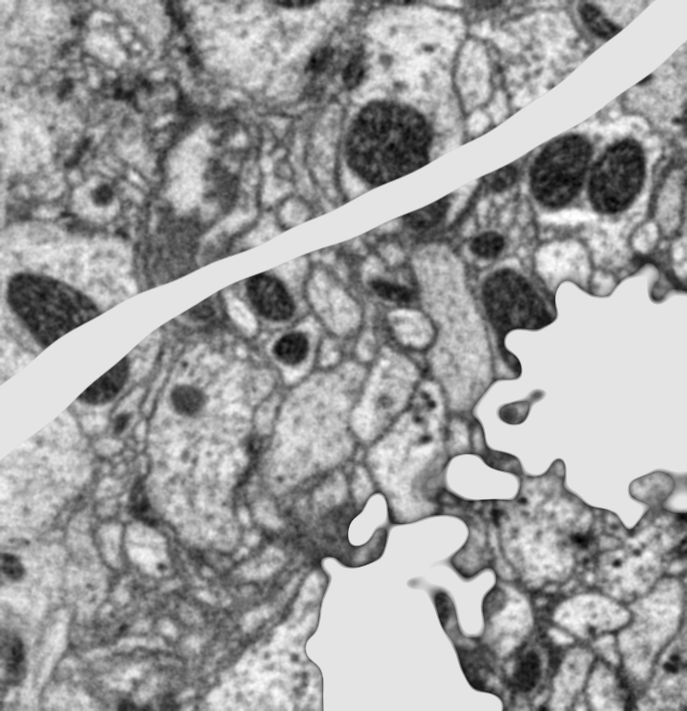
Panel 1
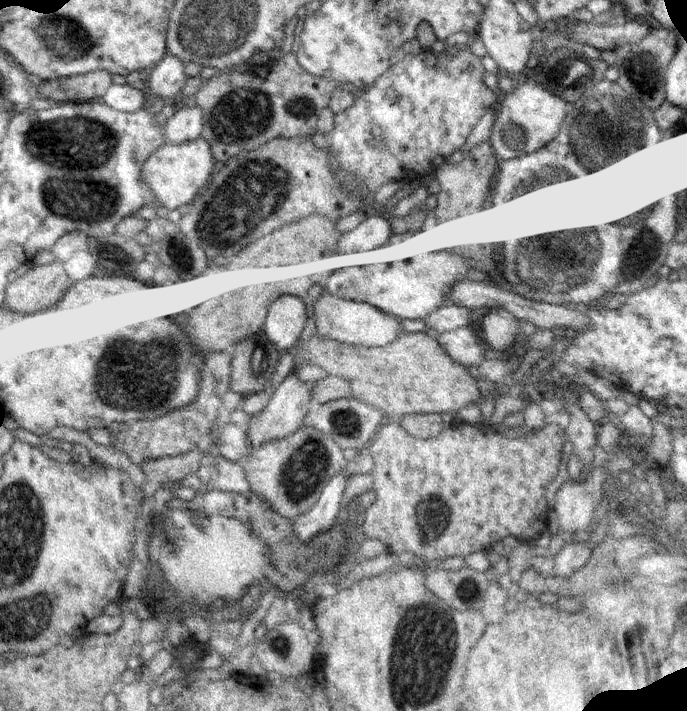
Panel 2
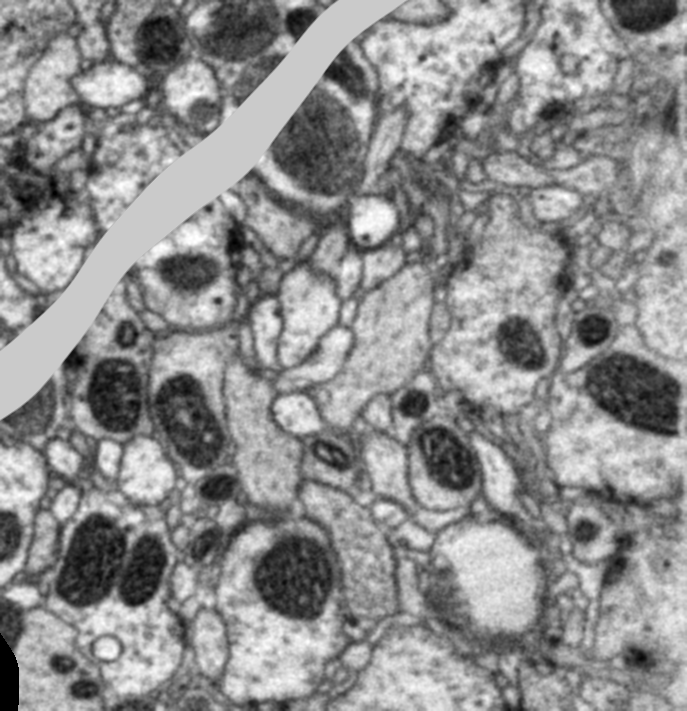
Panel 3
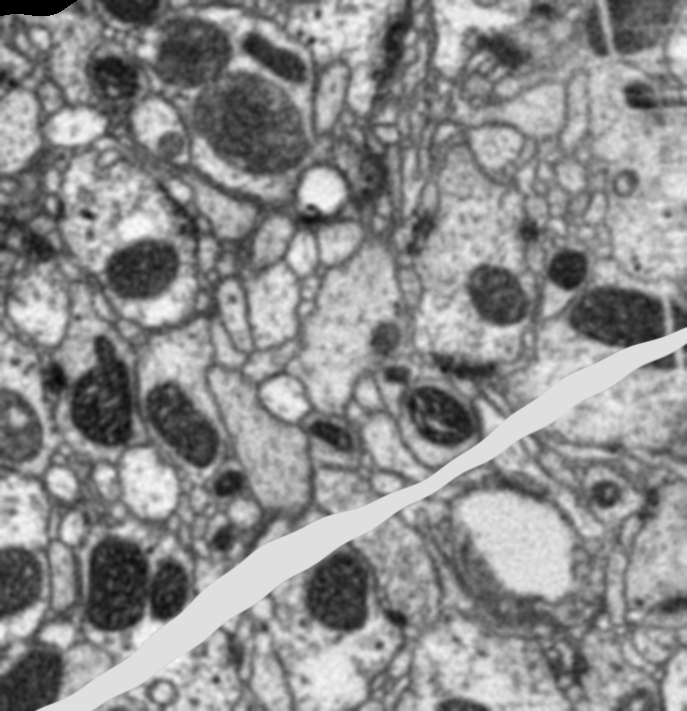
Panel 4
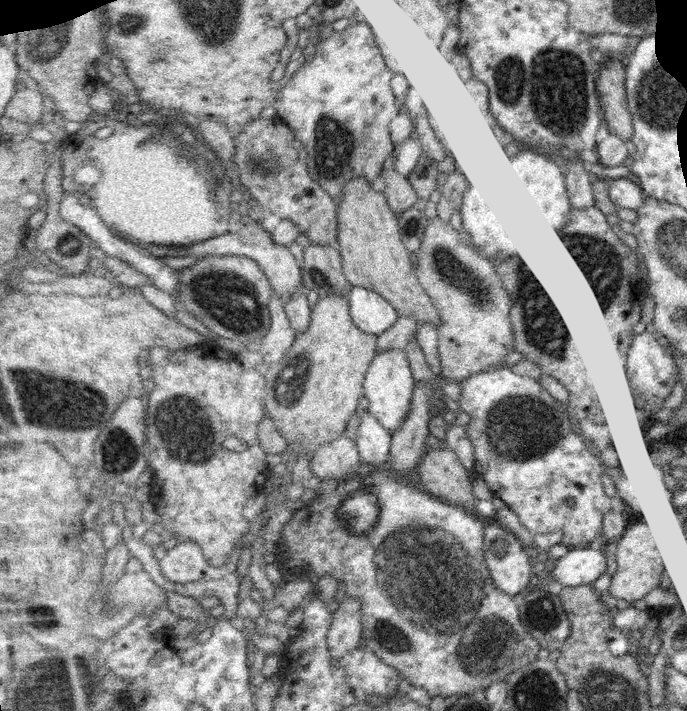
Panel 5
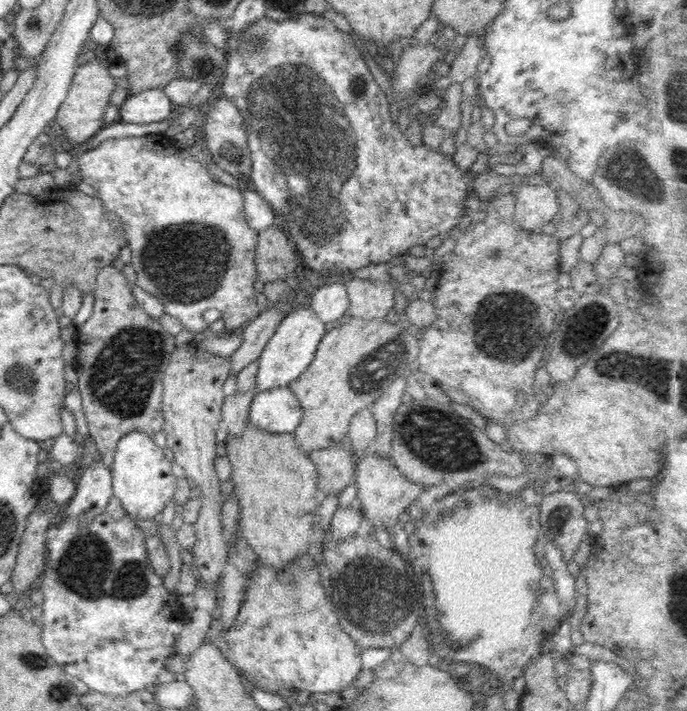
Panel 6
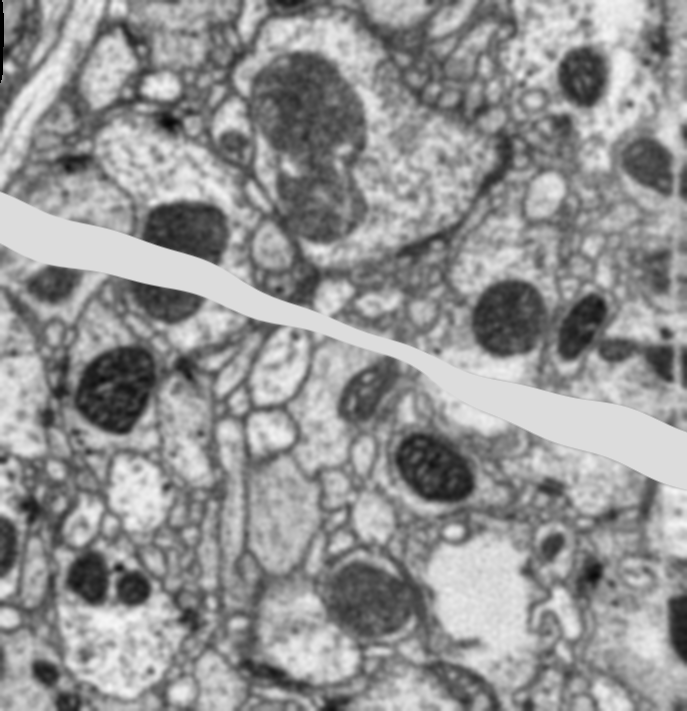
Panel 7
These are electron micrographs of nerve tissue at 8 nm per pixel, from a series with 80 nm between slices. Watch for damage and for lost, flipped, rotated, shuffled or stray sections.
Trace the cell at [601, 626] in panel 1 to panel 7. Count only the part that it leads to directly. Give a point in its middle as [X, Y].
[165, 87]

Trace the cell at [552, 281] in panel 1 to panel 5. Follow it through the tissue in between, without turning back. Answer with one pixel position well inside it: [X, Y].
[532, 184]

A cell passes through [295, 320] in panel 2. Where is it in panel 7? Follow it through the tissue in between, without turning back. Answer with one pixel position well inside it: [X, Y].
[271, 432]

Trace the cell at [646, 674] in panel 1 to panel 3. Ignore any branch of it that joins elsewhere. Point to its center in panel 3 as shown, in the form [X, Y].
[49, 88]

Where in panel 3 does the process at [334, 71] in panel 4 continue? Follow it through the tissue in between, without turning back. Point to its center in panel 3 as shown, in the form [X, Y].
[386, 139]

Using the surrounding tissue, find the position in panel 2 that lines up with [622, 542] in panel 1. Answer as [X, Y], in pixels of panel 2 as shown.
[423, 22]

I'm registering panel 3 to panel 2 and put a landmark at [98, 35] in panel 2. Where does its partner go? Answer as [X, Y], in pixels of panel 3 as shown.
[0, 504]

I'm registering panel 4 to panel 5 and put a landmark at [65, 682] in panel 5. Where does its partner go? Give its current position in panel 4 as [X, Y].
[617, 28]

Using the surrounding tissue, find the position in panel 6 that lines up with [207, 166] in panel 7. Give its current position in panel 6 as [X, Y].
[209, 184]

